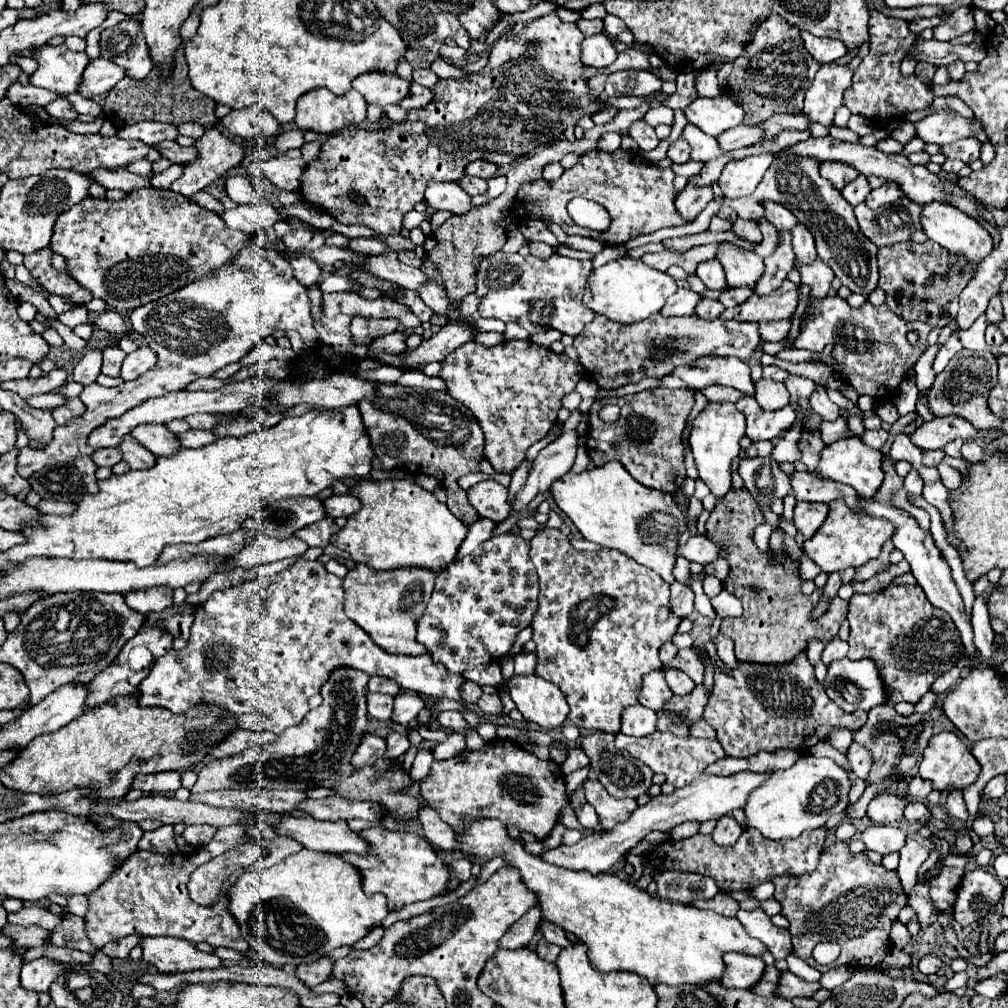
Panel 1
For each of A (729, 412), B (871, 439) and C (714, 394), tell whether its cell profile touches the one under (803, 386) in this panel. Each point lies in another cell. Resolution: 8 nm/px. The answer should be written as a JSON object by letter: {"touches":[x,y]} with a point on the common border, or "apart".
{"A":"apart","B":"apart","C":"apart"}

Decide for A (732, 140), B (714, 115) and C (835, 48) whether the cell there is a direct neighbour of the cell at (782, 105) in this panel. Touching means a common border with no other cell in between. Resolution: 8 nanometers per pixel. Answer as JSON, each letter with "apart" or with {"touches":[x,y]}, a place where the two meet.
{"A":{"touches":[752,123]},"B":{"touches":[737,103]},"C":{"touches":[807,50]}}

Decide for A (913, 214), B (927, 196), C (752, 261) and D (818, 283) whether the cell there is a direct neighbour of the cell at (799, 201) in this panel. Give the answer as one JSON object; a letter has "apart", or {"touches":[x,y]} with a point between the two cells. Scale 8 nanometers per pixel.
{"A":{"touches":[861,230]},"B":{"touches":[802,156]},"C":"apart","D":{"touches":[827,265]}}

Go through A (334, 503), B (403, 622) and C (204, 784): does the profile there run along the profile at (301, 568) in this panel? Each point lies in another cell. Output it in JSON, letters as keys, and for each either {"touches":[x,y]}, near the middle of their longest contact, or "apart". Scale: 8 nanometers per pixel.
{"A":"apart","B":{"touches":[369,635]},"C":{"touches":[349,667]}}

